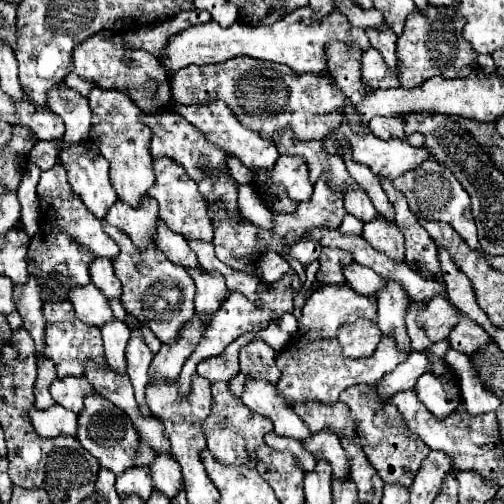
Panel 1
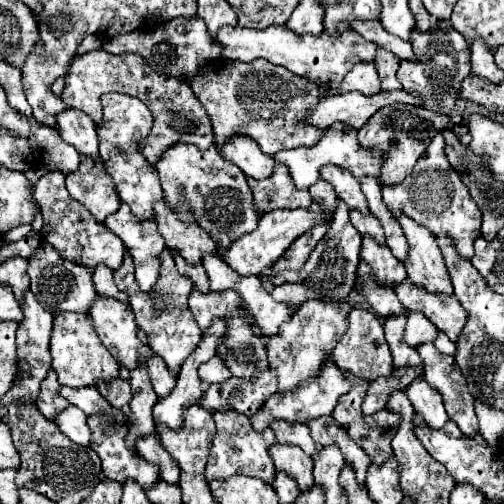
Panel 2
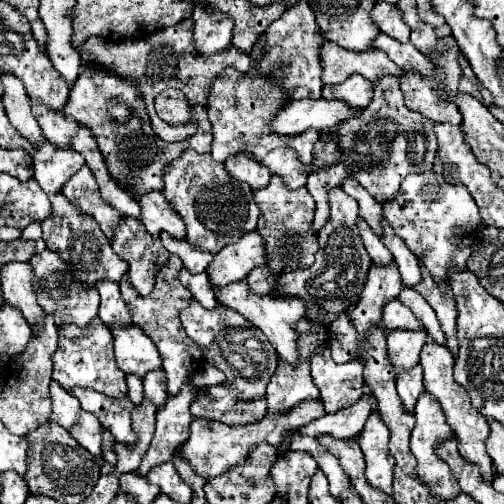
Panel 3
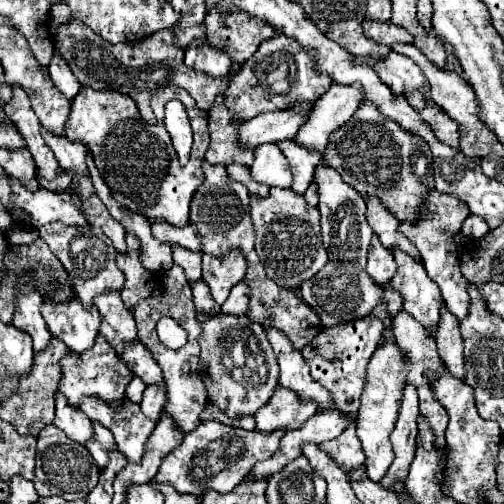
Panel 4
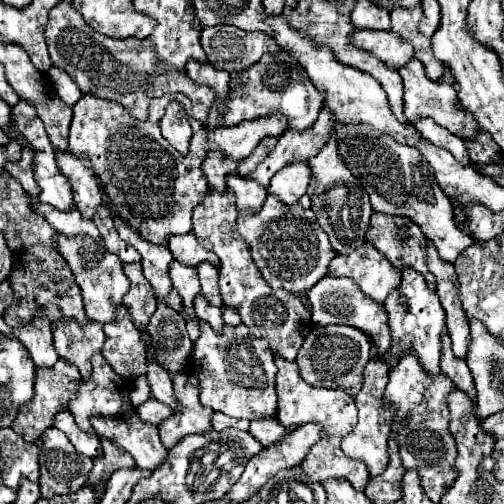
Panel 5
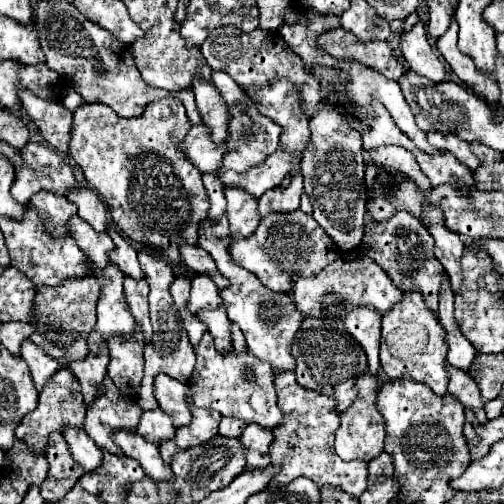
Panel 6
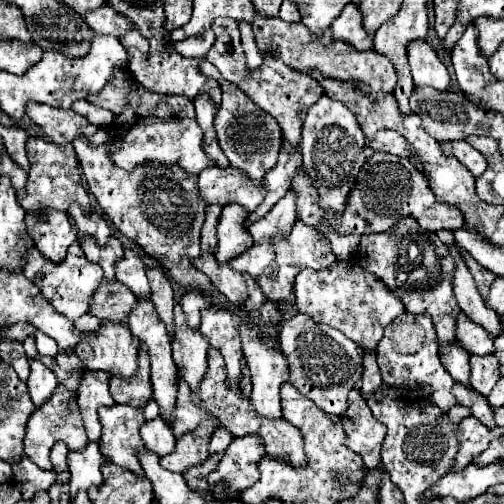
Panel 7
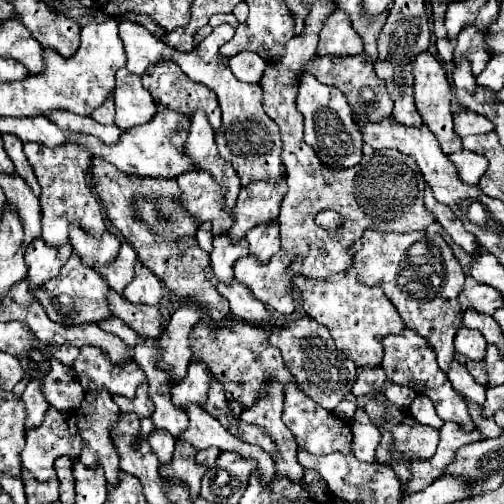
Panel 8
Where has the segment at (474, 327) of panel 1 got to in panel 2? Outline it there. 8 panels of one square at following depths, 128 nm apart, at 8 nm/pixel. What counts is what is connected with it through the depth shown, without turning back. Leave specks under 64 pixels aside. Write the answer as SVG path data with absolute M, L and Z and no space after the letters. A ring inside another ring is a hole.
M404 280L400 288L394 288L398 300L408 310L424 312L426 318L444 332L452 342L456 342L456 336L460 336L460 328L464 328L464 308L456 304L456 296L440 298L432 292L424 292L424 288L416 288L412 280Z

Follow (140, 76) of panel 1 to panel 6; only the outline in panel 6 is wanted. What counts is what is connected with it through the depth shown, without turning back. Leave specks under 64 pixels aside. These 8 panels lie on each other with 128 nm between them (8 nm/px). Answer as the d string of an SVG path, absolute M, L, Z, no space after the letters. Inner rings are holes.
M160 98L146 106L144 114L138 118L120 118L106 104L82 104L74 112L72 138L68 154L82 168L88 184L100 192L104 204L108 206L114 224L128 234L134 242L150 244L158 248L160 254L170 254L170 260L180 260L178 244L198 242L198 226L208 216L210 200L200 178L200 170L176 148L176 140L184 140L192 128L186 110L176 98Z

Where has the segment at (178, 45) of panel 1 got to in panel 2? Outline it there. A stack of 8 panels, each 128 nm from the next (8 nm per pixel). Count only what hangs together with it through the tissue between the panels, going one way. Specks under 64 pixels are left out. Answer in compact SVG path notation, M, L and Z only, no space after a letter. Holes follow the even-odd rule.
M224 26L214 38L216 44L224 48L222 56L240 62L252 62L256 58L270 60L272 64L280 64L294 72L296 76L310 78L312 82L320 84L324 90L336 90L344 76L354 68L358 62L372 62L376 56L376 44L366 42L360 34L340 32L340 36L328 36L322 32L320 36L296 36L286 26L268 26L264 30L250 30L240 26Z

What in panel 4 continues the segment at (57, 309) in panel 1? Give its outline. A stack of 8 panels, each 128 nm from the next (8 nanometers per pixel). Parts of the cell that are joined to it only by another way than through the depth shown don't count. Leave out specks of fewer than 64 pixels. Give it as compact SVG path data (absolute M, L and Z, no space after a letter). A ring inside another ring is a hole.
M98 334L96 344L88 352L82 352L80 356L76 356L76 352L68 352L68 356L62 358L62 378L58 390L68 398L72 406L78 406L82 396L98 396L106 402L112 402L124 398L124 390L132 378L134 374L116 356L116 350Z

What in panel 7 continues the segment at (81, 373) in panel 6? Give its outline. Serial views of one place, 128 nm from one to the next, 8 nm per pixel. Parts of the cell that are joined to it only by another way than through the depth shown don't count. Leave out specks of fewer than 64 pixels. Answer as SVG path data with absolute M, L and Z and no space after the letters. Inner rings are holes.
M82 372L78 388L78 406L86 426L88 440L100 440L100 420L98 408L112 406L114 400L108 392L108 372Z

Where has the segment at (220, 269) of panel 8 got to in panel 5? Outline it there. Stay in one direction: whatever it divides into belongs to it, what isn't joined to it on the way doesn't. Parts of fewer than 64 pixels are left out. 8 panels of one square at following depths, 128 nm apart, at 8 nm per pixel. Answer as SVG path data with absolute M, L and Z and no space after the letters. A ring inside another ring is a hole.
M228 174L226 186L232 188L236 194L238 210L258 212L268 196L268 190L260 188L260 184L256 184L256 180L248 180L248 178L242 178L238 174Z

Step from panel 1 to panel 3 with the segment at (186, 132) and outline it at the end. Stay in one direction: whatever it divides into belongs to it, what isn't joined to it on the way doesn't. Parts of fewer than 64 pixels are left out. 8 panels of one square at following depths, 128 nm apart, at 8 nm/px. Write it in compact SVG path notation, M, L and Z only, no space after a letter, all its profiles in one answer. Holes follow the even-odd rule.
M188 148L180 158L172 160L172 164L164 168L164 196L184 220L188 240L203 251L216 254L243 234L256 230L260 212L252 198L252 188L228 176L226 166L214 162L210 154L198 154Z

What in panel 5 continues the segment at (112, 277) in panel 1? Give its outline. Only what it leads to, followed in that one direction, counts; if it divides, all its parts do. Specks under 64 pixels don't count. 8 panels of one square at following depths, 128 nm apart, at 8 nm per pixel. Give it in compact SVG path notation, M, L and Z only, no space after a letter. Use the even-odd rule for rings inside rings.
M120 308L118 318L112 324L104 326L106 342L102 356L110 362L116 374L132 380L146 374L146 346L140 340L138 328L134 326L130 312Z

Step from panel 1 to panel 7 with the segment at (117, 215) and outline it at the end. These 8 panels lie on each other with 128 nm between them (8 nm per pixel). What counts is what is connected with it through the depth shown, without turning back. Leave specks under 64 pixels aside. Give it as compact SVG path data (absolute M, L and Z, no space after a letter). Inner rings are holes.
M140 300L136 302L136 312L132 312L132 316L128 316L128 326L132 330L132 334L148 344L148 354L150 354L150 364L152 364L152 388L154 388L154 398L160 406L160 418L170 422L172 420L172 412L174 412L174 404L176 404L176 364L172 360L172 348L168 342L168 334L164 324L160 322L154 306L150 300Z

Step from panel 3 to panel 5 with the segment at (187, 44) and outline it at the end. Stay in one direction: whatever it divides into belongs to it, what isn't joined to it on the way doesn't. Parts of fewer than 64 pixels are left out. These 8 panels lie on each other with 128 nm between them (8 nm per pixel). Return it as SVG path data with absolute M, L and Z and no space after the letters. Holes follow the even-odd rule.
M60 2L52 8L44 38L50 50L52 64L68 72L84 94L94 94L98 98L118 102L134 118L146 120L148 104L152 98L164 96L168 92L182 92L192 100L194 118L206 124L210 106L214 102L214 92L200 84L192 84L186 72L156 72L156 48L152 48L152 42L148 38L114 40L100 32L94 32L72 8L70 2Z

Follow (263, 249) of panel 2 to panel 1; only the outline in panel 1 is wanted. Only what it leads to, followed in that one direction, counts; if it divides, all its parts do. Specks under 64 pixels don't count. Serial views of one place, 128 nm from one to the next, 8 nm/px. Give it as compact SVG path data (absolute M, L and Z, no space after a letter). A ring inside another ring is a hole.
M320 178L314 184L314 194L308 202L300 204L298 210L292 216L286 214L276 214L274 216L274 228L272 230L264 230L260 228L260 244L270 244L270 250L280 250L282 256L286 254L286 244L296 244L298 236L302 236L304 232L312 230L312 228L338 228L340 220L346 216L344 210L344 192L342 188L330 188L328 186L328 178Z

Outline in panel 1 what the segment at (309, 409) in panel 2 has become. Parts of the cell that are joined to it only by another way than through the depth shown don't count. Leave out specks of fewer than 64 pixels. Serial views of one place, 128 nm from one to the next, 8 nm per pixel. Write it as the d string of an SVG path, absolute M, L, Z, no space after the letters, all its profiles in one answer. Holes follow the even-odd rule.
M382 336L380 348L376 348L376 352L372 356L368 356L368 360L348 360L348 358L344 358L342 352L340 352L340 342L336 338L332 338L332 340L312 340L308 344L296 344L296 348L286 348L276 356L276 364L282 372L282 378L278 380L276 388L288 404L290 404L290 400L294 400L294 402L316 400L316 402L324 402L324 404L334 404L338 400L338 394L342 390L346 390L348 386L354 386L354 384L374 386L376 380L380 380L380 376L388 374L392 368L396 368L408 356L410 356L410 352L400 352L400 348L396 348L396 340L392 340L392 336Z

